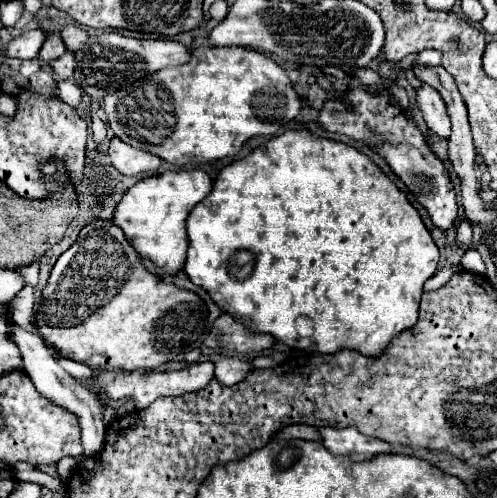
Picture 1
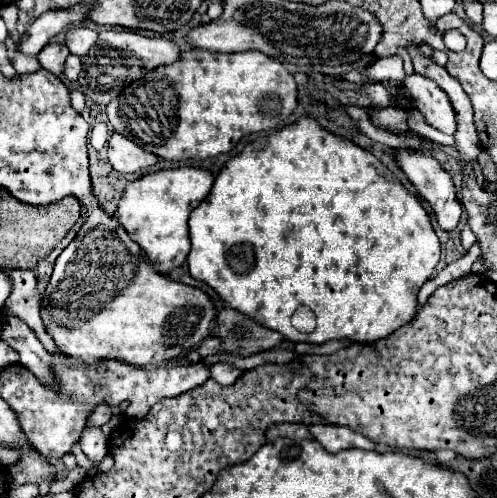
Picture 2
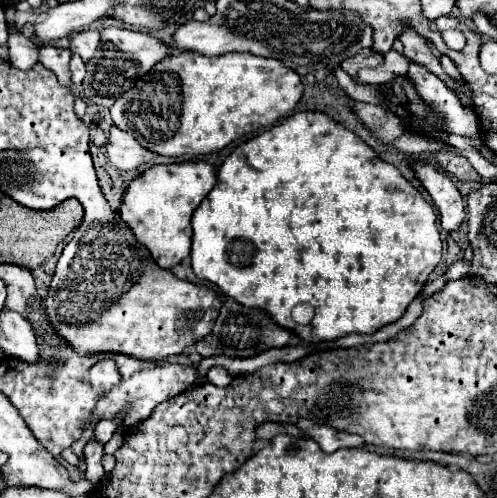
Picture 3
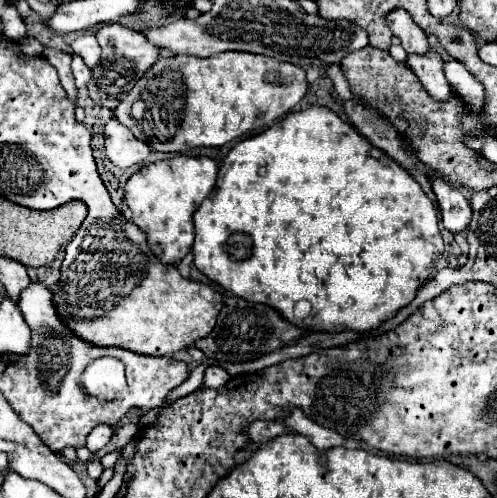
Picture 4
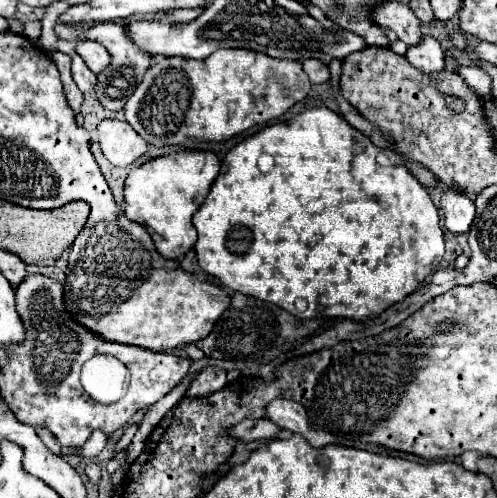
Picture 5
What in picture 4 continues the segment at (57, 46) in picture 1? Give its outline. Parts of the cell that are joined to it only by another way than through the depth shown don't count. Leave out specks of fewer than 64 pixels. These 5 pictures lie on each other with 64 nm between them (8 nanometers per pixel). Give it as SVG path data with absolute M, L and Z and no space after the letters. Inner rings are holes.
M44 48L42 52L44 58L48 58L48 62L58 70L58 76L60 76L60 82L68 94L68 98L72 102L76 102L76 96L78 96L78 88L74 86L74 80L72 80L72 70L70 70L70 62L72 62L72 56L66 54L66 52L60 52L60 50L54 50L54 48Z

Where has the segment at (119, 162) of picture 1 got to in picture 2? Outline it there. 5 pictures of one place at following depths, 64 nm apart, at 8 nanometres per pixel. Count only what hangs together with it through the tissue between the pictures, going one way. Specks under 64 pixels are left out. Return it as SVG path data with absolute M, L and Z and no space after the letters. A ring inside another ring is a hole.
M112 132L112 138L108 142L108 160L114 166L114 170L128 174L138 172L142 168L150 168L158 158L152 152L140 148L134 140Z

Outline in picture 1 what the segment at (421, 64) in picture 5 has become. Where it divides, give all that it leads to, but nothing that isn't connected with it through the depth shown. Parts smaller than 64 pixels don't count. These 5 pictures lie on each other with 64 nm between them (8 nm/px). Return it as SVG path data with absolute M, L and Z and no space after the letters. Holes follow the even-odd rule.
M422 84L420 88L416 88L416 104L424 114L428 128L440 138L450 138L450 132L452 132L450 116L440 92L430 84Z

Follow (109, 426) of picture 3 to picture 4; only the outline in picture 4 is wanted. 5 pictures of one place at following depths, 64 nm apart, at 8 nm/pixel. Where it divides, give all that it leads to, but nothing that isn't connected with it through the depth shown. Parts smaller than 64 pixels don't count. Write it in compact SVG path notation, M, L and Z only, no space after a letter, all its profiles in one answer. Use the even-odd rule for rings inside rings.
M100 424L100 426L96 426L96 428L90 432L88 442L86 442L86 448L88 448L92 454L96 454L96 452L100 452L100 450L110 442L110 436L112 436L112 428L108 428L106 424Z

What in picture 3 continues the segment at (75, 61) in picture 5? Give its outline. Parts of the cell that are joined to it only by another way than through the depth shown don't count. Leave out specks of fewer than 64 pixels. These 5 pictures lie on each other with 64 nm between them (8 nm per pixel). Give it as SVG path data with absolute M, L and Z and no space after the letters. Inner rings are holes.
M72 56L72 60L70 60L70 72L72 72L72 82L76 86L82 84L82 80L86 76L86 64L80 60L80 56Z

